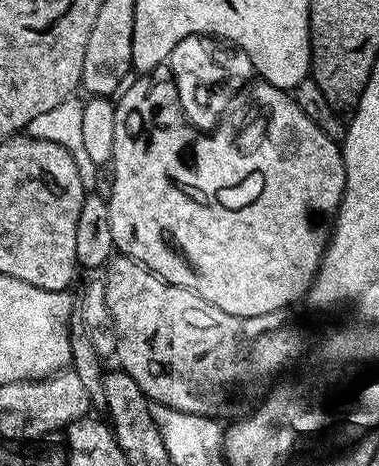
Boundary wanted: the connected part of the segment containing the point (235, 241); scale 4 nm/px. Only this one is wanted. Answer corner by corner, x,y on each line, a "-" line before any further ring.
137,76
137,79
135,78
120,91
113,111
113,161
111,163
113,191
107,194
107,201
111,212
111,236
114,247
124,257
133,258
140,266
145,266
153,274
158,274
163,281
195,292
203,300
215,304
215,308
223,308
223,312
231,312
231,316
263,316
267,312
285,310
300,298
302,301
308,295
309,286
317,275
321,257
325,255
327,219
336,215
337,206
341,203
343,196
345,169
340,145
332,142
319,127
311,124
311,120
307,120
307,116
303,116
303,108
299,108
290,91
280,90
270,82
260,80
254,81
248,87
249,103
234,118
226,117
218,122
213,130
199,131
183,120
182,115
177,112
163,115
162,126
153,126
153,109
157,106
157,98
153,95
153,82
149,79
152,77

